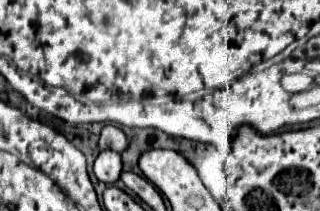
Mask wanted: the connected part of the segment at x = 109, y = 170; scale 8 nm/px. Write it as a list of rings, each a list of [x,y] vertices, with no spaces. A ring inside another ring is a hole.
[[[104,150],[98,154],[96,162],[94,162],[94,174],[100,182],[106,184],[114,184],[120,174],[122,174],[122,162],[120,162],[120,154]]]

